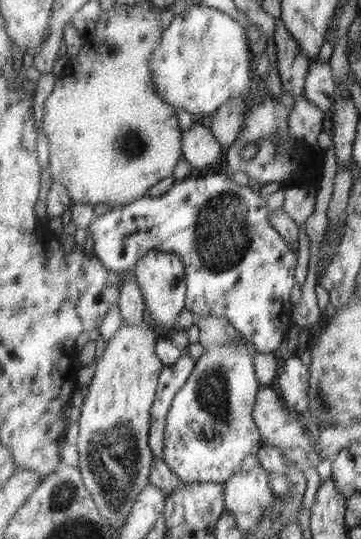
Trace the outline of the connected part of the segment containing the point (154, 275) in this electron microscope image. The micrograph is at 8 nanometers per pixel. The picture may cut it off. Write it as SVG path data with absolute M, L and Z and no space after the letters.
M150 250L134 268L143 298L145 299L148 318L158 329L158 334L165 330L177 329L177 318L186 308L188 282L184 260L173 252Z

